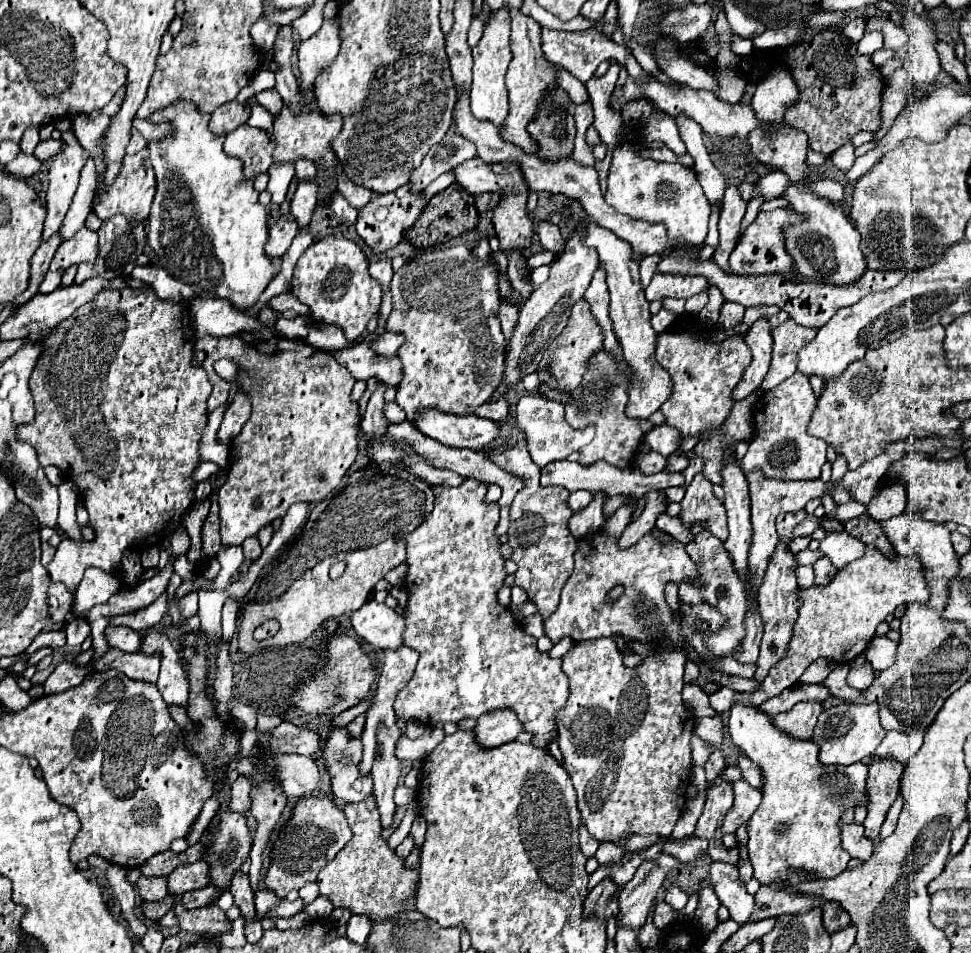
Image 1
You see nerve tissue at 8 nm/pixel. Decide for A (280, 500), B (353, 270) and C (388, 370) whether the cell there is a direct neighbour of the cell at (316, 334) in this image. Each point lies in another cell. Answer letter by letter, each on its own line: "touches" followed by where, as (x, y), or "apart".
A: touches (317, 348)
B: touches (336, 326)
C: touches (344, 347)

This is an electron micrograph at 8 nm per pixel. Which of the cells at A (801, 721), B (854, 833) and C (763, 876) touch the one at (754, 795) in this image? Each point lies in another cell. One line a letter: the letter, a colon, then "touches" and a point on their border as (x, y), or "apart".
A: apart
B: apart
C: touches (757, 808)

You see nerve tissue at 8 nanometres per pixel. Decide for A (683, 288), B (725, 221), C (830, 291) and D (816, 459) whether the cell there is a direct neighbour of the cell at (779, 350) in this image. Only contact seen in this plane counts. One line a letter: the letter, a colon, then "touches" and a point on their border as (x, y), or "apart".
A: apart
B: apart
C: touches (802, 325)
D: touches (780, 383)

